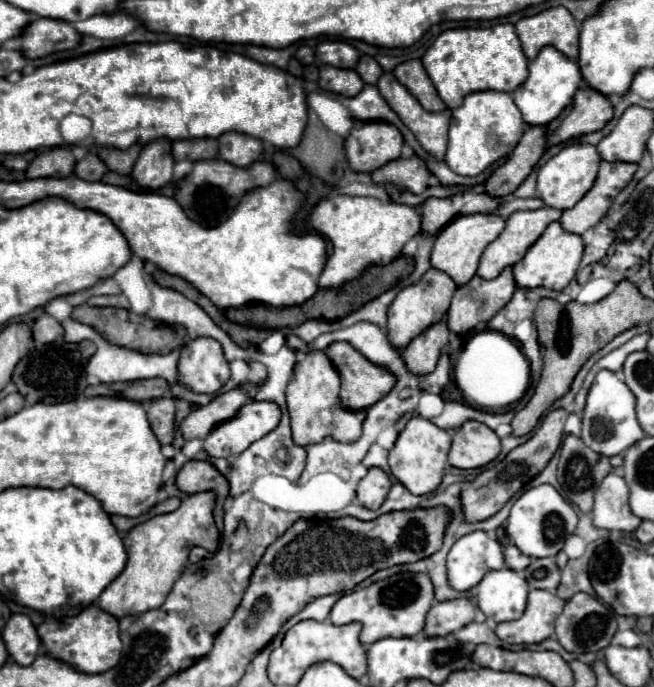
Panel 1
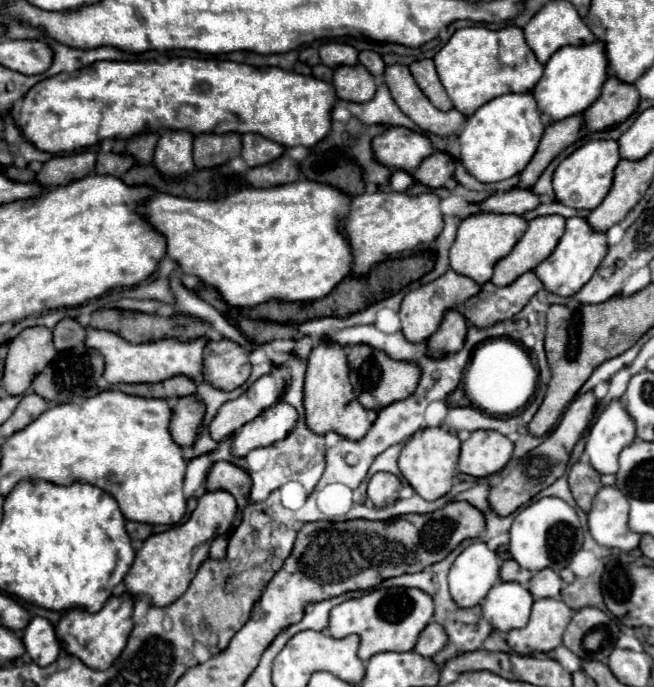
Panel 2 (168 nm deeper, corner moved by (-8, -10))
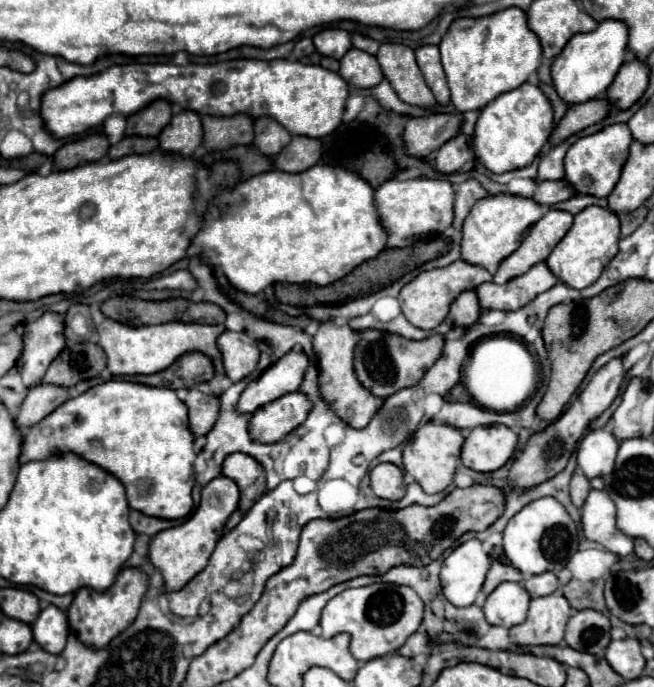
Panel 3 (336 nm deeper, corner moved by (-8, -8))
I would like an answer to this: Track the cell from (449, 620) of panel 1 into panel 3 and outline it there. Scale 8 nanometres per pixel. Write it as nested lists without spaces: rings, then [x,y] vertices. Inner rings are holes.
[[[416,632],[408,638],[408,642],[404,642],[404,646],[400,646],[400,650],[396,650],[394,654],[400,654],[400,656],[406,656],[406,658],[414,658],[416,654],[422,654],[430,648],[430,640],[428,640],[428,634],[422,634],[422,632]]]

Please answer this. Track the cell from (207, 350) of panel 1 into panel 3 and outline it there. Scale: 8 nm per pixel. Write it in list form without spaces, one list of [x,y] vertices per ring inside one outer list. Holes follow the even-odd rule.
[[[224,332],[218,338],[218,348],[224,356],[224,368],[232,382],[238,382],[252,374],[258,366],[260,350],[258,342],[246,332]]]

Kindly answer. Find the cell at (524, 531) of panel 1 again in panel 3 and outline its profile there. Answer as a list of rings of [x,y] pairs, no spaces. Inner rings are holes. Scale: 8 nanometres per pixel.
[[[538,498],[510,518],[504,530],[504,554],[524,576],[542,572],[558,572],[566,560],[578,550],[578,530],[564,506],[556,498]]]

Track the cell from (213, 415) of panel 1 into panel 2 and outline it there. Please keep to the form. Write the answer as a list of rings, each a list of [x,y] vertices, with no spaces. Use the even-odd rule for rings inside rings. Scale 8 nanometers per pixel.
[[[272,374],[258,378],[240,398],[226,402],[218,410],[218,414],[208,426],[212,440],[220,442],[220,440],[230,438],[246,422],[254,420],[260,412],[274,406],[280,400],[280,394],[282,390],[276,388],[276,380]]]

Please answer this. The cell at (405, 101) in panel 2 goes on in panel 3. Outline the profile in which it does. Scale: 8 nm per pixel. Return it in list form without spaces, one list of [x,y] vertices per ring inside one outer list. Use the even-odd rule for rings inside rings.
[[[384,42],[376,54],[384,76],[390,80],[396,94],[408,102],[422,108],[434,108],[436,98],[424,82],[424,76],[414,60],[414,50],[404,44]]]

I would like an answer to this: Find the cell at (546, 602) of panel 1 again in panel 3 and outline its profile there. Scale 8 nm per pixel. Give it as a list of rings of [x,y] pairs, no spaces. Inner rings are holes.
[[[560,592],[534,598],[530,602],[528,618],[522,624],[510,628],[510,642],[516,646],[560,644],[570,616],[572,608]]]

